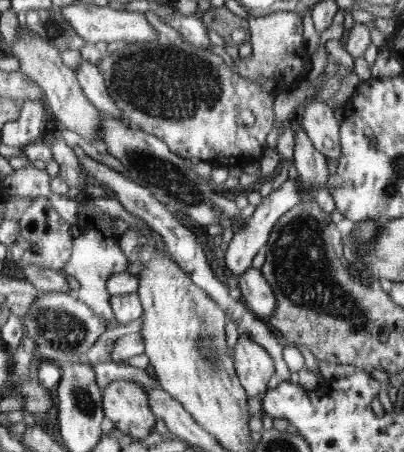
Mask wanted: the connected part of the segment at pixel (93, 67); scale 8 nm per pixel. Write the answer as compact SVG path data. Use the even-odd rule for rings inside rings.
M82 59L74 72L77 74L86 96L93 102L99 112L111 115L111 117L115 117L119 121L125 121L121 110L111 100L104 83L104 78L96 64L91 64L91 62Z

